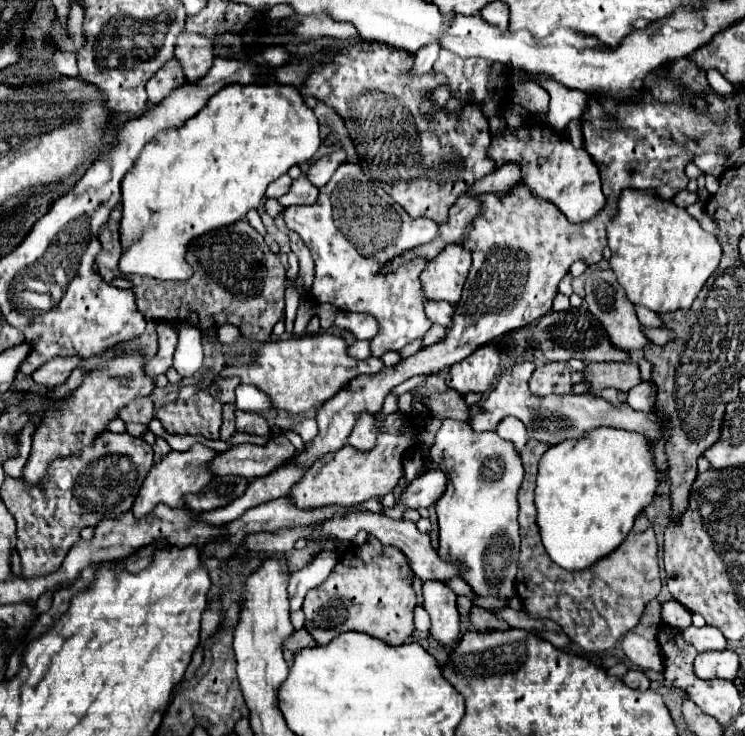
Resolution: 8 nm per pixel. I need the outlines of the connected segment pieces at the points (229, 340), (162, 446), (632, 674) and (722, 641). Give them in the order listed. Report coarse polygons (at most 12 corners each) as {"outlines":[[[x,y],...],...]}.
{"outlines":[[[222,324],[218,338],[226,346],[234,346],[242,332],[238,326]],[[161,437],[152,445],[154,462],[158,463],[172,449]],[[628,670],[622,682],[630,688],[646,690],[650,680],[640,670]],[[688,626],[682,638],[698,652],[726,650],[726,638],[714,626]]]}

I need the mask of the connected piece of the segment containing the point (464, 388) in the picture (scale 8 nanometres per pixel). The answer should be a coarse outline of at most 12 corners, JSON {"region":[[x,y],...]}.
{"region":[[488,344],[448,372],[446,386],[462,396],[486,392],[500,372]]}

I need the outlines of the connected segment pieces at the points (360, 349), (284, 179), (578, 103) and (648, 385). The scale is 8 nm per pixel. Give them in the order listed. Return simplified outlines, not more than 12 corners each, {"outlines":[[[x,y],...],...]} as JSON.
{"outlines":[[[368,340],[354,342],[350,354],[362,360],[372,358]],[[282,174],[274,180],[266,198],[280,198],[292,186],[292,178]],[[548,78],[538,80],[550,94],[548,124],[562,132],[580,118],[588,94],[568,90]],[[640,382],[626,396],[626,404],[640,412],[654,410],[652,382]]]}

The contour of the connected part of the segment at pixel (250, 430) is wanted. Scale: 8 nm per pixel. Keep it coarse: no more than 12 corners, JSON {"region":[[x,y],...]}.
{"region":[[238,410],[236,430],[268,436],[264,416]]}

